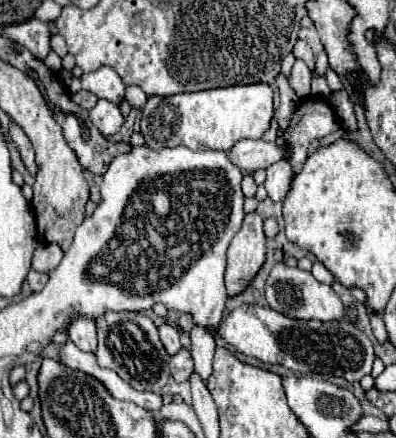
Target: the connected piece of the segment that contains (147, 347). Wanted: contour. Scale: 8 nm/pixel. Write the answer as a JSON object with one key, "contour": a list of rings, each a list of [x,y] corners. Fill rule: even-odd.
{"contour":[[[105,313],[97,321],[97,359],[101,367],[129,367],[129,373],[143,377],[143,391],[159,393],[169,381],[169,355],[157,335],[157,327],[143,313]]]}

